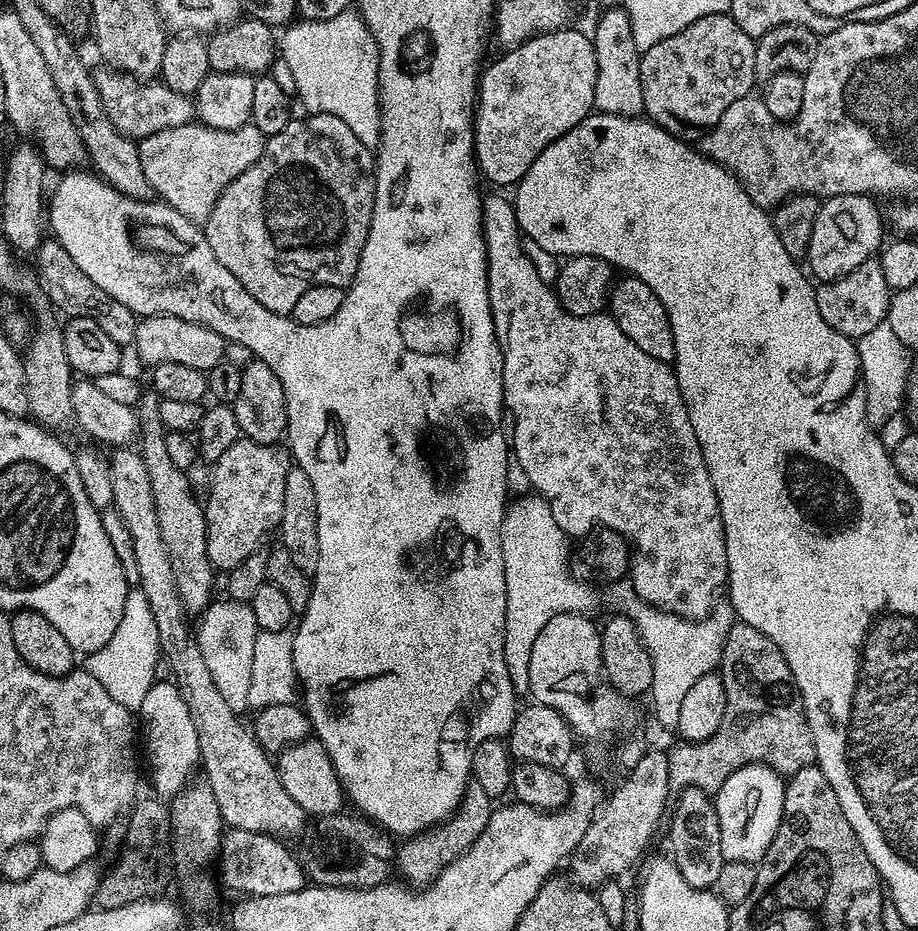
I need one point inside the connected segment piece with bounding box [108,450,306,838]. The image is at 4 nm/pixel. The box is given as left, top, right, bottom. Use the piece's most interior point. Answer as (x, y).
(242, 777)

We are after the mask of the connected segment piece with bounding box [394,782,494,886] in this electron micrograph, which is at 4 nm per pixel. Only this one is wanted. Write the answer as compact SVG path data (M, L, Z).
M470 782L466 786L462 802L443 824L429 828L428 831L421 832L419 836L405 839L397 847L394 857L395 875L408 886L423 886L432 883L447 864L457 860L476 841L478 834L486 830L486 822L490 822L493 811L493 797L483 792L482 786Z

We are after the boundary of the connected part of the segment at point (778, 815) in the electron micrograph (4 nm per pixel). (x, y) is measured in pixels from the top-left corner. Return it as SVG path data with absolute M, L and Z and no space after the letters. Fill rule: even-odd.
M765 764L742 766L722 782L714 794L714 803L725 860L759 865L766 850L770 850L770 842L774 842L774 834L778 834L782 822L785 783L785 777Z

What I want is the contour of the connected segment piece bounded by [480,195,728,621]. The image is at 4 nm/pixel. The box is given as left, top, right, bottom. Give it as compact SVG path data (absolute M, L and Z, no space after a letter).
M485 195L482 200L480 210L482 214L482 226L484 227L484 245L486 246L486 258L488 259L488 293L490 294L490 310L494 318L494 330L496 331L496 341L500 344L502 350L502 358L504 359L504 402L507 411L512 416L513 424L510 424L510 452L514 457L514 463L522 466L522 470L526 470L526 478L529 485L534 489L535 495L541 496L544 501L550 506L550 514L554 514L554 522L558 522L558 526L562 526L562 530L568 533L569 537L579 538L587 537L589 534L595 533L598 528L609 528L618 534L622 534L629 545L634 549L630 556L630 581L632 580L632 588L636 591L635 595L644 603L652 605L654 608L660 608L664 612L673 612L675 616L683 616L685 620L703 620L704 617L712 615L712 609L718 603L716 595L725 591L728 582L728 563L726 562L726 542L724 541L724 527L722 526L722 514L720 513L720 503L714 494L714 482L710 482L710 470L706 470L706 458L702 458L702 446L698 446L698 438L694 438L694 426L690 426L690 414L686 414L686 406L682 402L682 394L678 386L678 378L676 377L675 367L669 361L659 360L658 358L650 358L650 354L646 354L646 350L638 350L638 346L634 346L634 342L630 342L630 338L626 338L626 334L622 334L622 326L618 326L618 322L610 314L605 314L603 311L594 313L592 316L575 316L570 314L565 308L560 305L556 297L553 285L549 281L538 278L538 270L534 270L534 262L530 262L530 258L524 249L525 237L520 231L520 223L516 217L516 206L511 199L508 200L504 196L488 196Z

